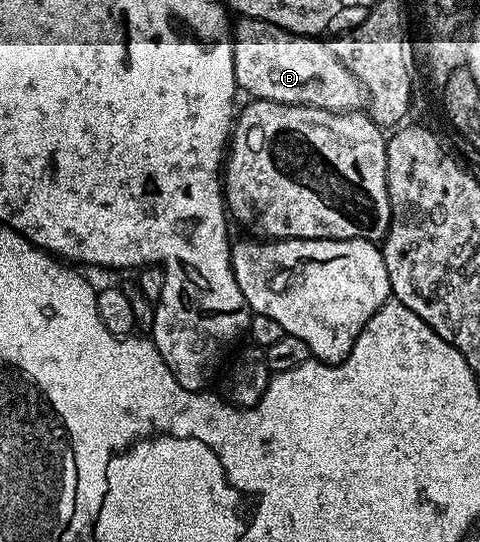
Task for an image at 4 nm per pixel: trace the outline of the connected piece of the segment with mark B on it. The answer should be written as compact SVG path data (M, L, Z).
M241 18L232 25L233 61L238 89L254 100L302 104L328 112L356 112L367 104L365 89L335 58L328 42L297 36L271 22Z

